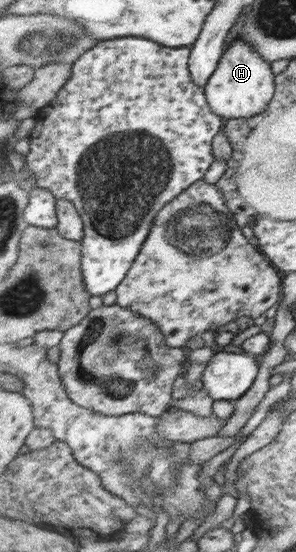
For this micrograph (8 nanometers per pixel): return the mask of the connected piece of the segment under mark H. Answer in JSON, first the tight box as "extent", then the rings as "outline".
{"extent":[205,31,275,121],"outline":[[[236,31],[217,70],[205,85],[208,105],[216,115],[223,117],[224,121],[256,117],[270,107],[272,98],[275,97],[275,76],[272,64],[263,58],[254,44],[242,38]]]}

